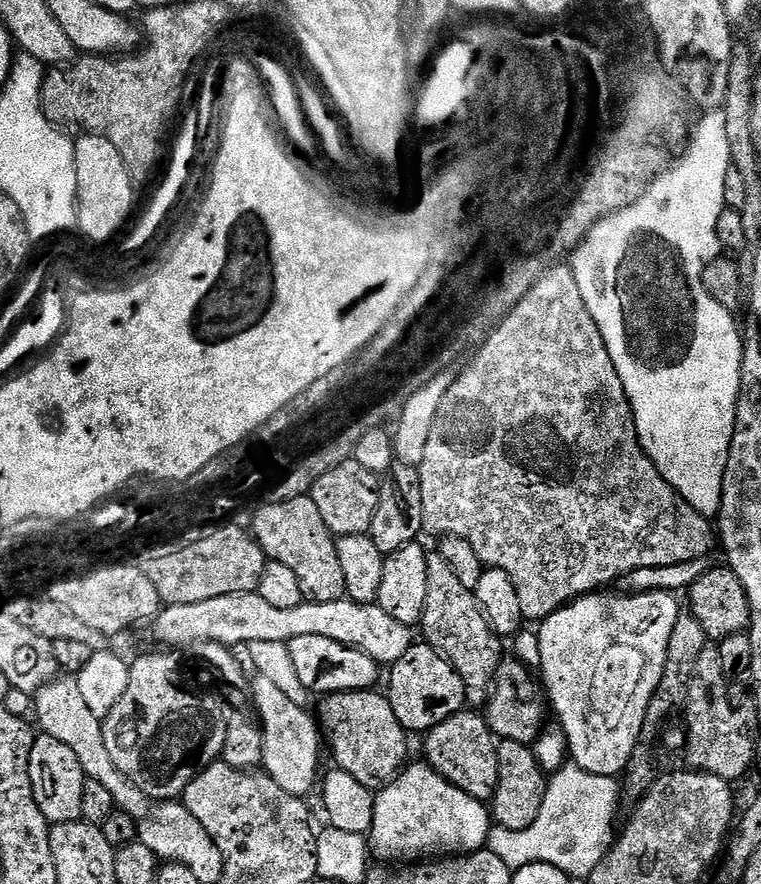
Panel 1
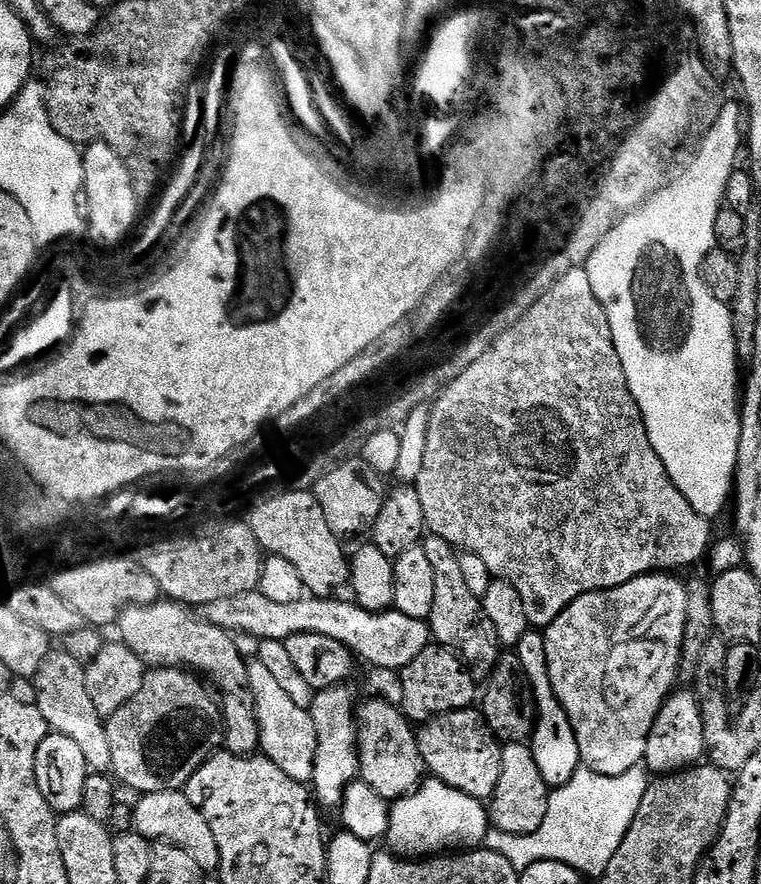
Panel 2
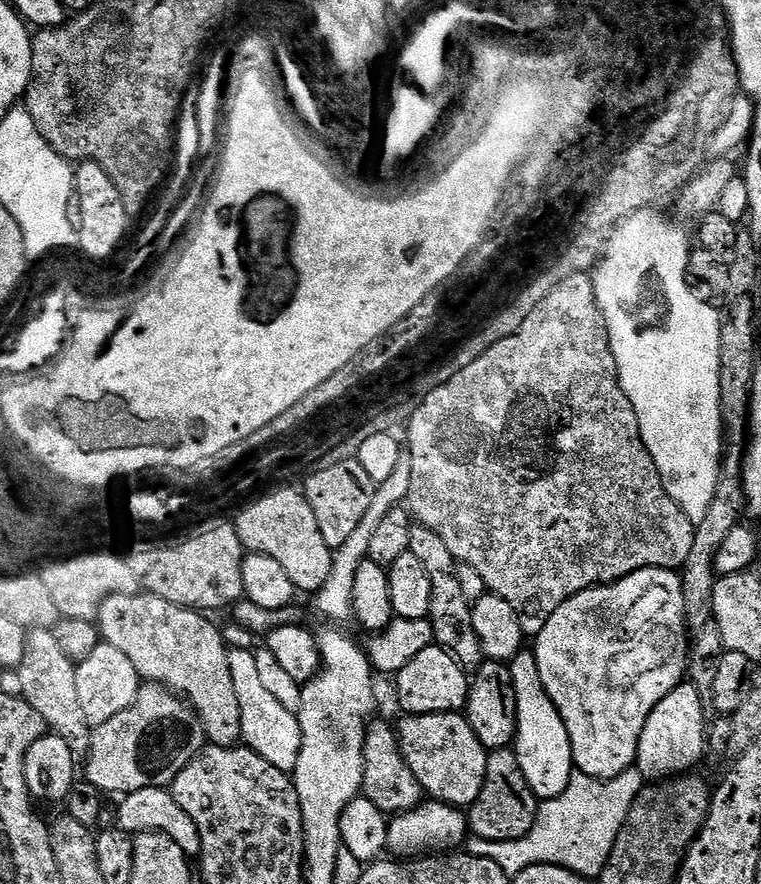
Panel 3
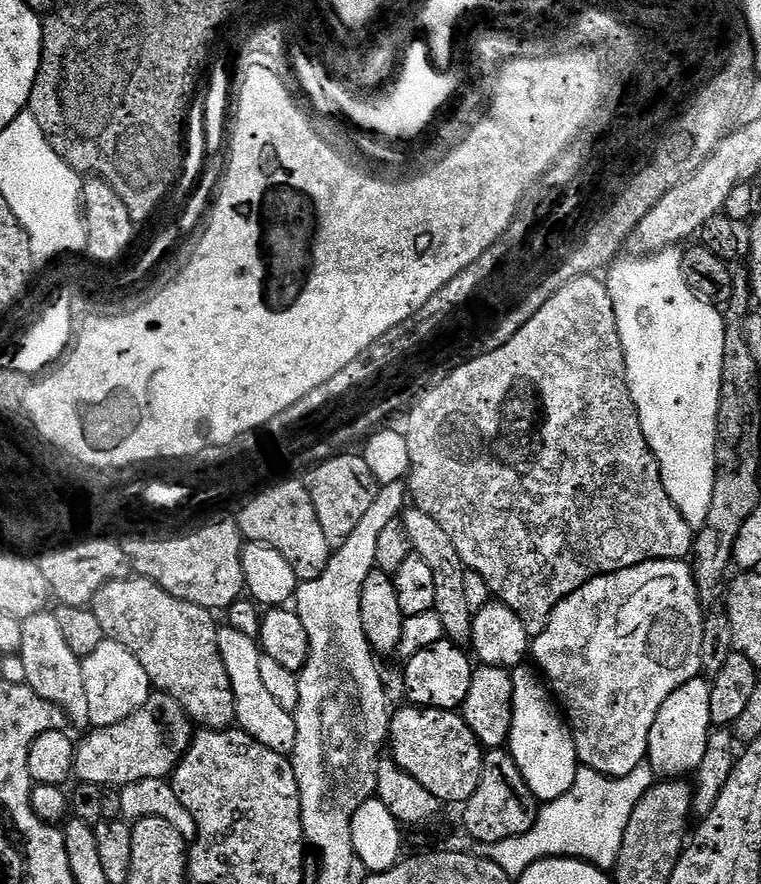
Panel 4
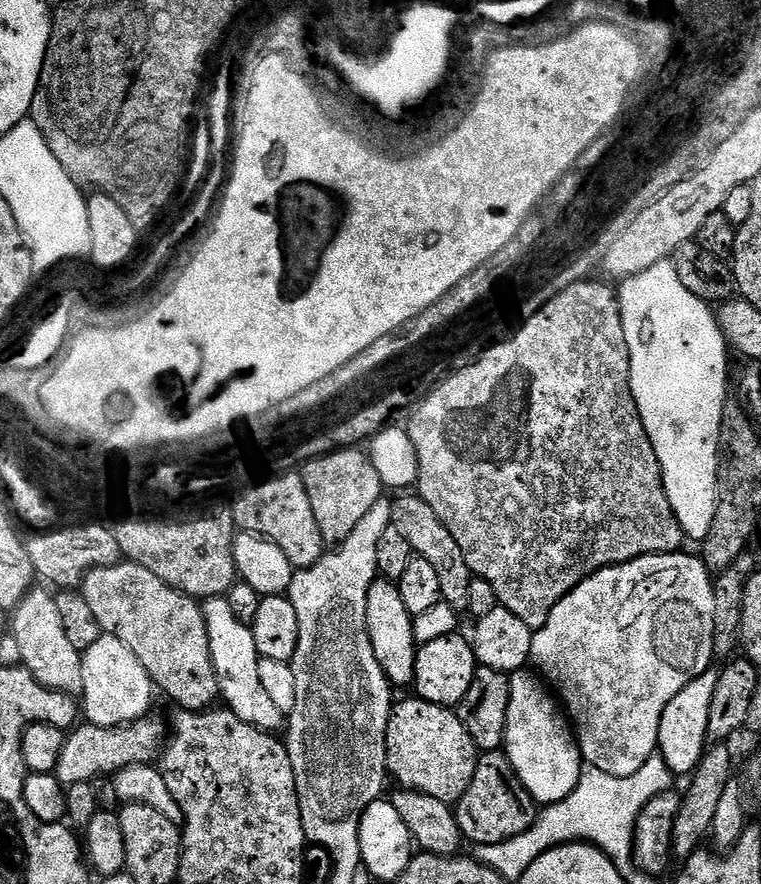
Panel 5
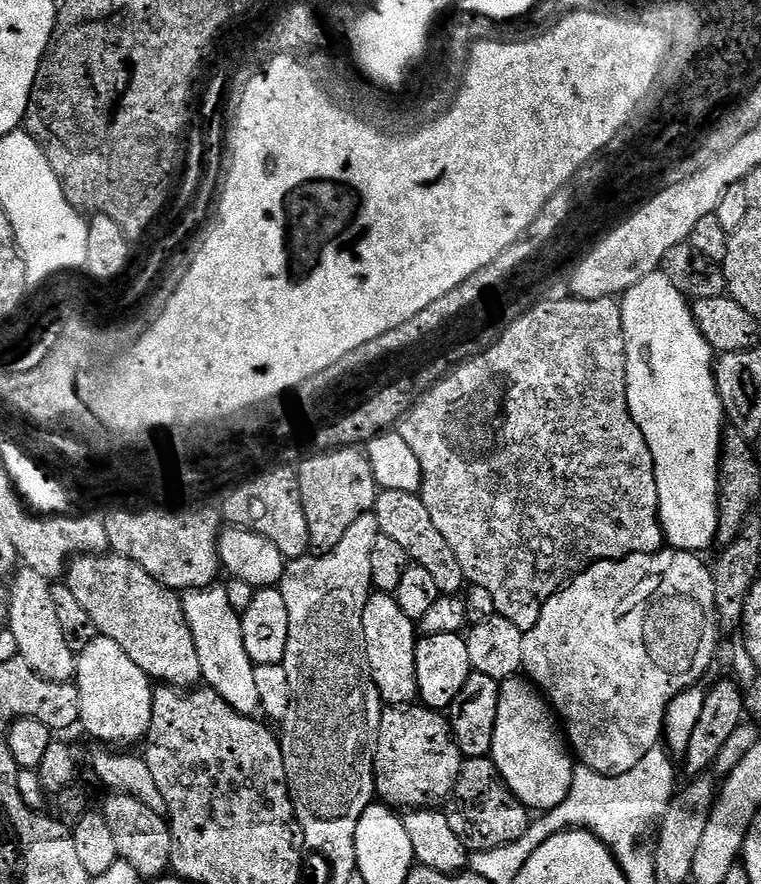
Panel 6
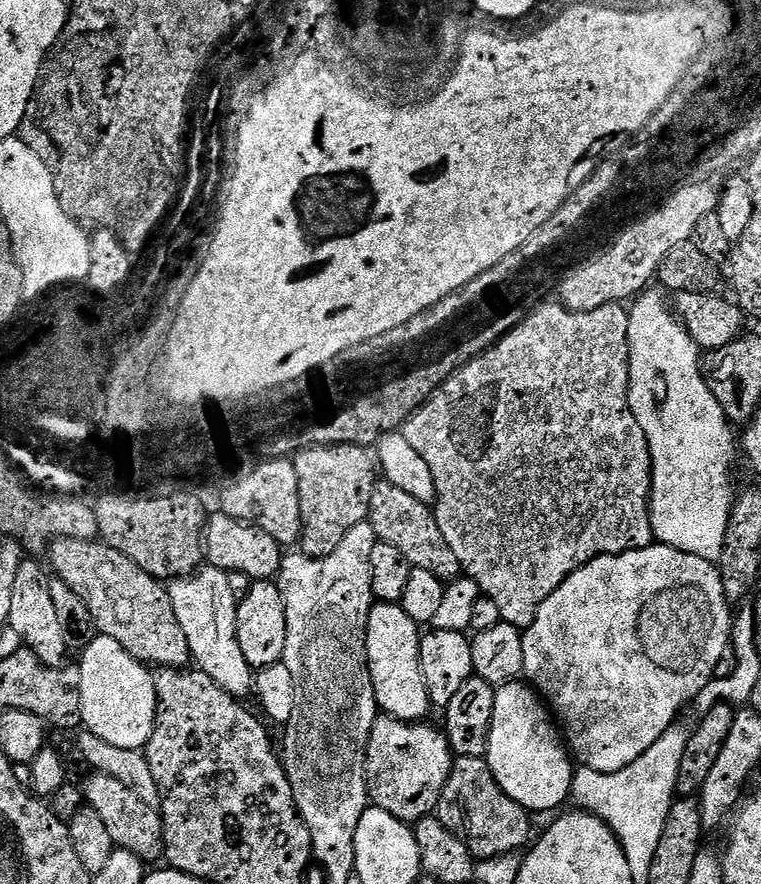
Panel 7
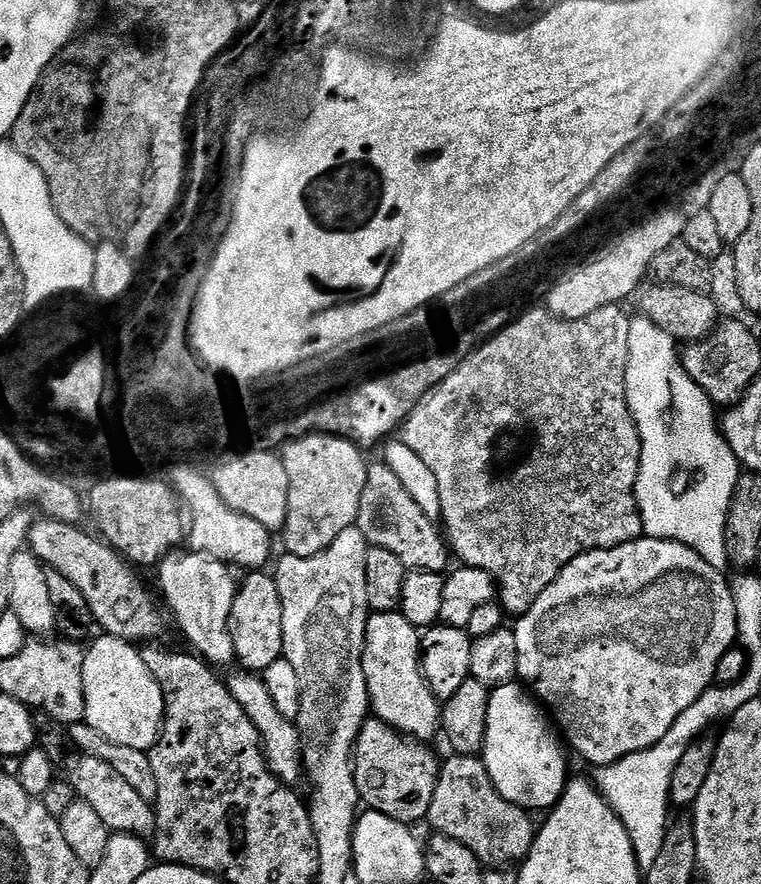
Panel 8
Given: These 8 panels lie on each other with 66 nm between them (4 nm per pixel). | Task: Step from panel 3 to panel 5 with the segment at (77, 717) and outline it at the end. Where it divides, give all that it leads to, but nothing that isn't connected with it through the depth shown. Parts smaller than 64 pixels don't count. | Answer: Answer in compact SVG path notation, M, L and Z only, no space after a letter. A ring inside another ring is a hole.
M33 587L16 605L11 613L13 616L10 634L14 642L18 642L18 651L22 654L20 664L28 669L37 683L55 692L72 694L80 687L82 653L74 646L70 646L70 642L66 639L65 631L62 630L60 606L55 599L52 601L53 593L43 587L40 588Z

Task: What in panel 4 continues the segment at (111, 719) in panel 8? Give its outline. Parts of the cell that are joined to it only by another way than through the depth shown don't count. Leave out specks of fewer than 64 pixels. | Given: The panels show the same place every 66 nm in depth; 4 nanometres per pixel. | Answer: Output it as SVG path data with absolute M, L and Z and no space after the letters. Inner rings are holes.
M106 638L94 650L94 654L83 657L82 678L86 688L88 723L93 729L114 726L140 709L153 695L152 679L142 670L142 662L126 646L114 639Z

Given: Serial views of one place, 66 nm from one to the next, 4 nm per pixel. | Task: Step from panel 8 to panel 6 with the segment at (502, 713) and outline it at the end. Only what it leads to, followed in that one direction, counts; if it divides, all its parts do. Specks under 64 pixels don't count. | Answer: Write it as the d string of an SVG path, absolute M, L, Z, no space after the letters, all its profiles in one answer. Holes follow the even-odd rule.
M513 678L501 683L498 722L494 728L490 759L496 763L509 790L529 810L547 810L558 806L570 790L574 760L569 745L562 742L547 699L527 679Z

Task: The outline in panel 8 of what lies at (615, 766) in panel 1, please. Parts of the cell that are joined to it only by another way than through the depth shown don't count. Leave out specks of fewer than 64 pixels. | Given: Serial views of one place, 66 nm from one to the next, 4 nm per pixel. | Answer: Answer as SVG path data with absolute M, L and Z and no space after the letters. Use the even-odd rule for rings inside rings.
M631 540L613 548L595 548L593 552L583 552L581 556L571 560L560 571L558 578L554 578L554 582L550 582L550 586L542 590L534 606L530 606L530 610L515 621L514 631L518 642L516 676L525 685L530 686L535 699L547 705L550 712L552 707L551 715L554 717L555 727L568 739L567 747L572 747L586 763L607 766L638 750L654 746L654 742L666 738L666 730L670 730L670 726L678 722L678 714L694 706L694 702L698 702L703 692L713 687L715 680L712 679L717 679L723 656L737 643L732 585L729 577L724 575L721 569L710 566L706 558L702 558L692 548L680 544L677 540Z

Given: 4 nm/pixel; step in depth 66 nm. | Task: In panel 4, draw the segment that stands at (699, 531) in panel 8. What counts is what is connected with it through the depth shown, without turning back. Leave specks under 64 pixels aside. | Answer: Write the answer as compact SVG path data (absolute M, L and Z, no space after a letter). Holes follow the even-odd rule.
M675 247L663 252L636 254L633 260L617 259L607 269L606 283L628 371L628 389L642 422L642 434L660 463L666 494L678 506L693 530L706 522L716 477L716 427L722 390L726 320L717 305L701 300L680 269L681 253Z

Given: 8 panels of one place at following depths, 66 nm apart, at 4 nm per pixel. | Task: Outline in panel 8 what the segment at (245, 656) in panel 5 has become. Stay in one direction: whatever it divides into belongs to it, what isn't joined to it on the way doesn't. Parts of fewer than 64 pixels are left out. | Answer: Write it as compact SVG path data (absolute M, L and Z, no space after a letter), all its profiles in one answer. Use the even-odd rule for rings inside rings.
M180 550L175 554L169 554L160 561L158 565L160 571L160 592L164 595L163 603L172 607L172 612L176 615L176 622L184 631L184 636L193 644L191 647L209 665L233 663L236 660L236 651L234 650L234 638L228 632L228 623L230 622L230 614L234 606L234 598L238 591L238 580L232 577L233 569L229 565L224 564L220 560L215 560L209 556L203 556L201 552L193 552L191 550Z

